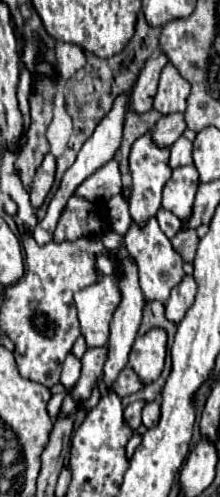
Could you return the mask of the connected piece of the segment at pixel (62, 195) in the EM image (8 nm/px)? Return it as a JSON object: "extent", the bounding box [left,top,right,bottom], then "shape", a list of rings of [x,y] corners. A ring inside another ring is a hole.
{"extent":[33,94,129,246],"shape":[[[119,94],[119,98],[115,98],[109,114],[97,124],[97,128],[95,128],[95,132],[91,134],[91,138],[89,138],[89,140],[83,144],[83,148],[79,150],[77,160],[75,160],[73,166],[65,172],[65,176],[63,176],[63,180],[61,180],[61,186],[59,186],[59,190],[55,192],[55,196],[53,196],[49,208],[47,208],[45,218],[33,228],[33,238],[35,238],[35,242],[37,242],[39,246],[45,246],[47,242],[53,240],[55,226],[57,226],[57,222],[59,222],[59,216],[61,216],[67,200],[69,200],[69,198],[75,194],[75,190],[85,182],[85,178],[89,178],[95,170],[99,170],[103,164],[107,164],[107,162],[117,154],[119,144],[121,144],[121,136],[123,136],[123,120],[125,120],[127,104],[129,104],[129,96],[127,96],[127,94]]]}

